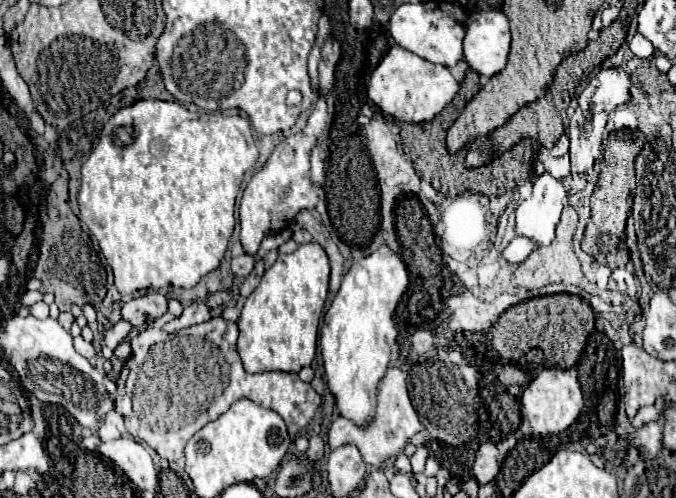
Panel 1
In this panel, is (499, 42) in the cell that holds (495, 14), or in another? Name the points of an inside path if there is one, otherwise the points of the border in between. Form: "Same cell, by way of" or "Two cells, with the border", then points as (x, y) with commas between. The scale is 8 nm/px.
Same cell, by way of (495, 29)

